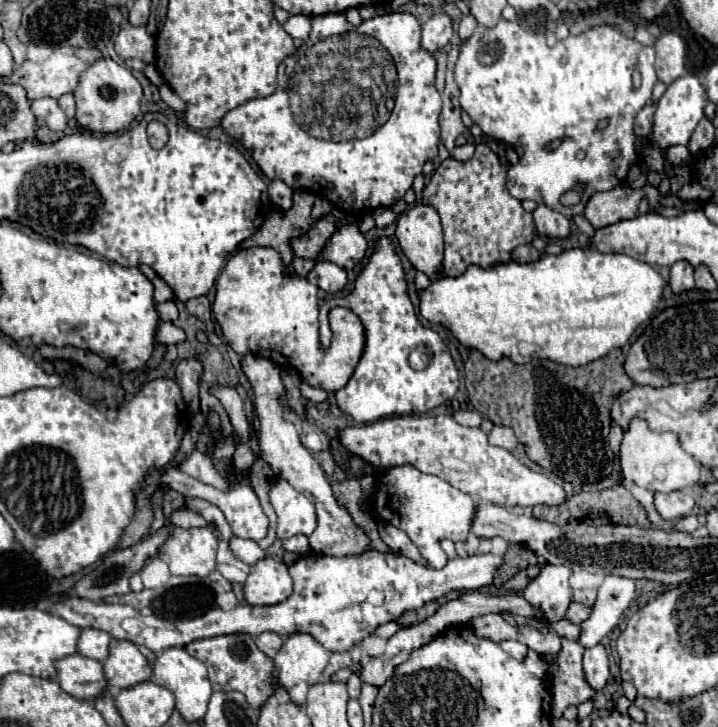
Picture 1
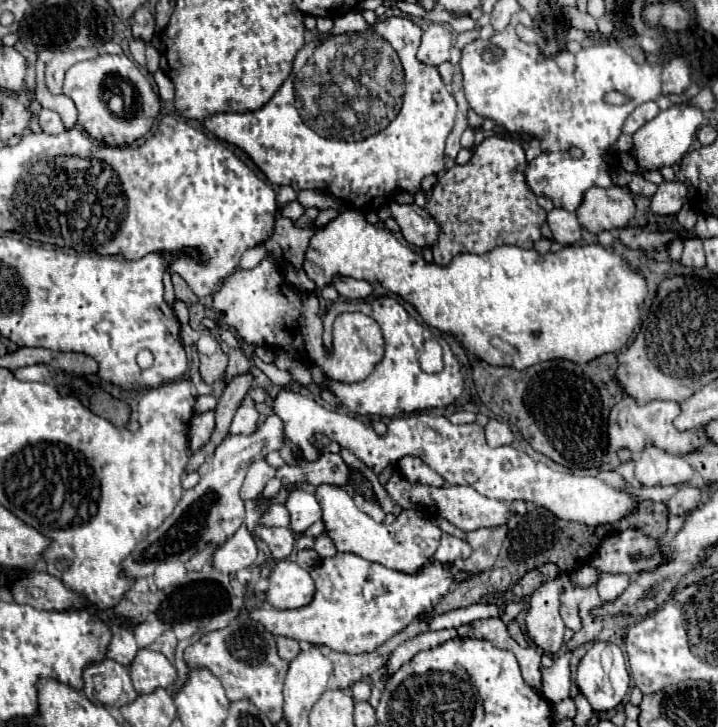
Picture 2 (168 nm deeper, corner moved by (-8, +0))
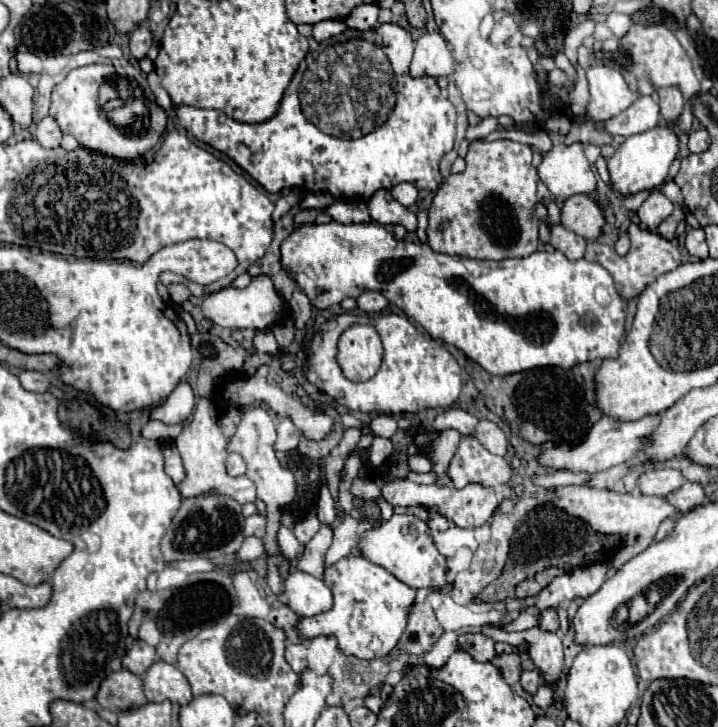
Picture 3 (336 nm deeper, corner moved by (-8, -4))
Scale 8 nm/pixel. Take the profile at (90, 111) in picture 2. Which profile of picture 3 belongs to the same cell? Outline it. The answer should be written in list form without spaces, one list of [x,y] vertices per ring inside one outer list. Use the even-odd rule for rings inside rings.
[[[91,64],[91,66],[81,66],[81,68],[71,70],[67,74],[67,78],[63,82],[59,82],[51,94],[49,116],[55,118],[55,122],[59,124],[63,134],[73,134],[77,138],[79,146],[113,156],[113,158],[121,158],[121,160],[137,160],[159,142],[159,138],[163,136],[163,132],[167,128],[167,116],[165,116],[163,108],[159,108],[155,102],[151,102],[149,104],[151,122],[149,122],[147,134],[133,136],[133,140],[131,140],[131,136],[125,130],[107,122],[105,112],[101,110],[101,106],[97,102],[99,86],[103,84],[103,76],[107,76],[107,66],[103,66],[103,64]]]

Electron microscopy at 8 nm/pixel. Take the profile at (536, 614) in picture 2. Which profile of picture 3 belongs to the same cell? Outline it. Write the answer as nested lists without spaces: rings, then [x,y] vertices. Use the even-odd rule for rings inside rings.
[[[469,626],[469,628],[461,628],[457,634],[465,634],[465,632],[487,634],[495,642],[507,642],[511,646],[529,642],[529,658],[533,660],[533,664],[537,666],[537,670],[541,672],[547,684],[557,682],[563,674],[563,644],[557,632],[543,632],[539,626],[525,632],[507,632],[495,626]]]

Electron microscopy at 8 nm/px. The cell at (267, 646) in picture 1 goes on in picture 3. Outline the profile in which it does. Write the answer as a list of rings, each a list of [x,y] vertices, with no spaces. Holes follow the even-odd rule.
[[[289,644],[285,658],[297,674],[301,674],[307,668],[307,648],[303,644]]]

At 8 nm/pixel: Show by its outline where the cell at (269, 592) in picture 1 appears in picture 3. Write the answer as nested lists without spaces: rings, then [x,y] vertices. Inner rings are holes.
[[[291,572],[291,574],[287,576],[287,580],[285,580],[285,596],[289,598],[291,610],[293,610],[297,616],[301,616],[301,618],[327,612],[327,610],[333,606],[333,594],[331,594],[329,586],[327,586],[323,580],[317,580],[315,576],[305,574],[305,572]]]

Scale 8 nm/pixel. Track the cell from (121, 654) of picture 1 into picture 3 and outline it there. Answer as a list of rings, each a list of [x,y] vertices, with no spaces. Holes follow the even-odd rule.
[[[163,660],[155,662],[147,670],[143,682],[145,682],[145,696],[149,702],[169,700],[179,706],[185,706],[193,698],[191,686],[183,676],[183,672],[177,666],[167,664]]]

